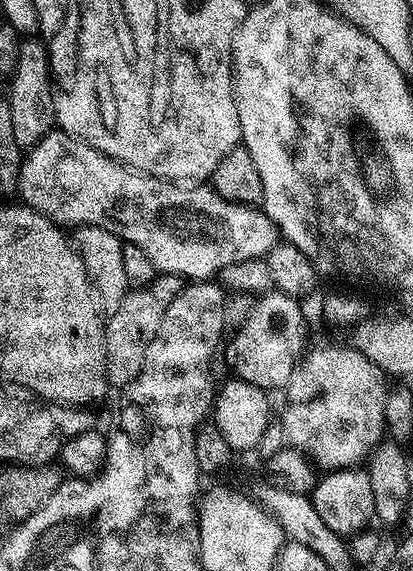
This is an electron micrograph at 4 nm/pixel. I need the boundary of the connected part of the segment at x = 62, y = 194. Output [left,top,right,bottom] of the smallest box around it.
[19,130,279,282]

